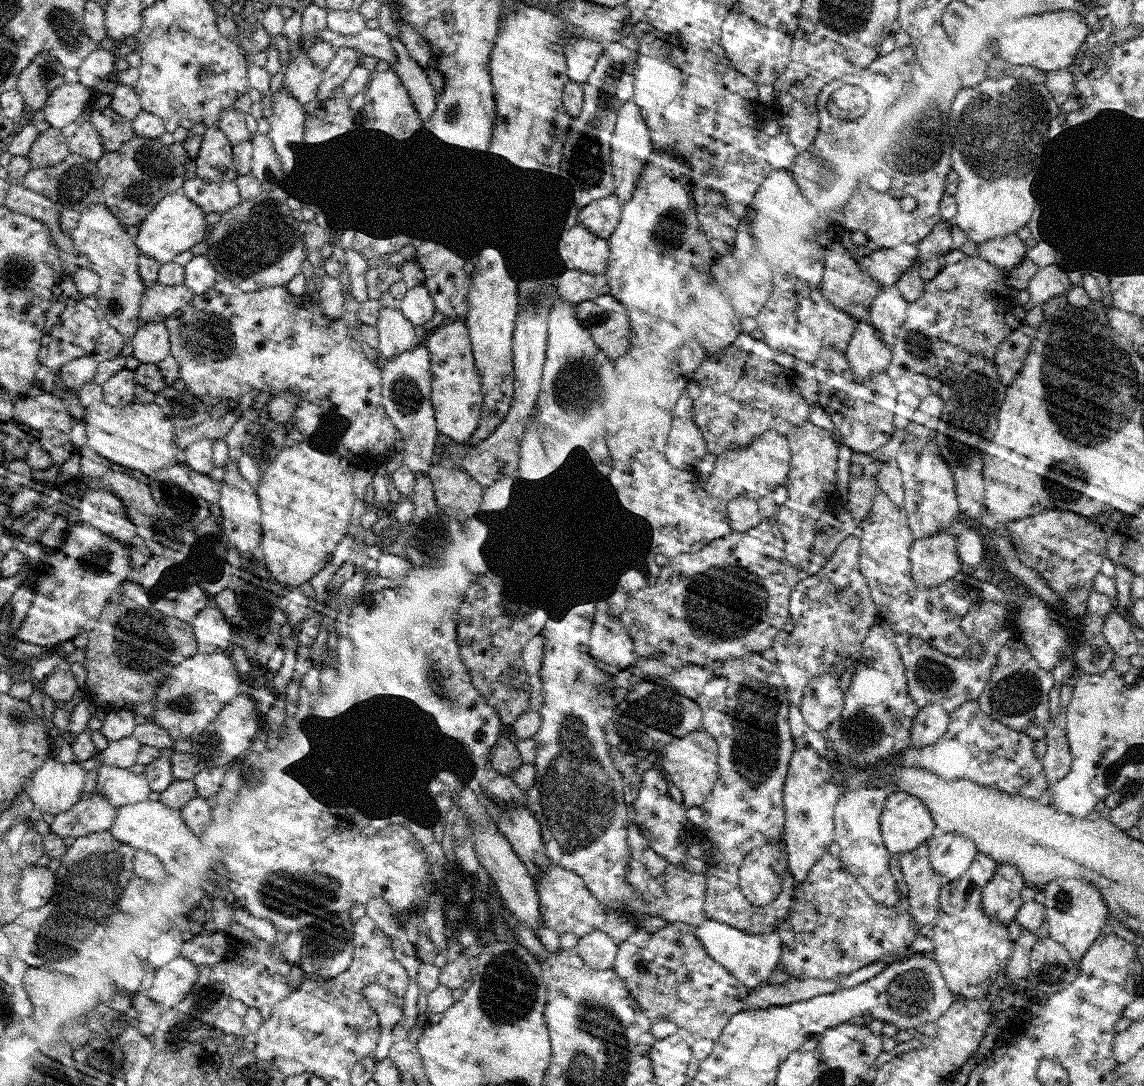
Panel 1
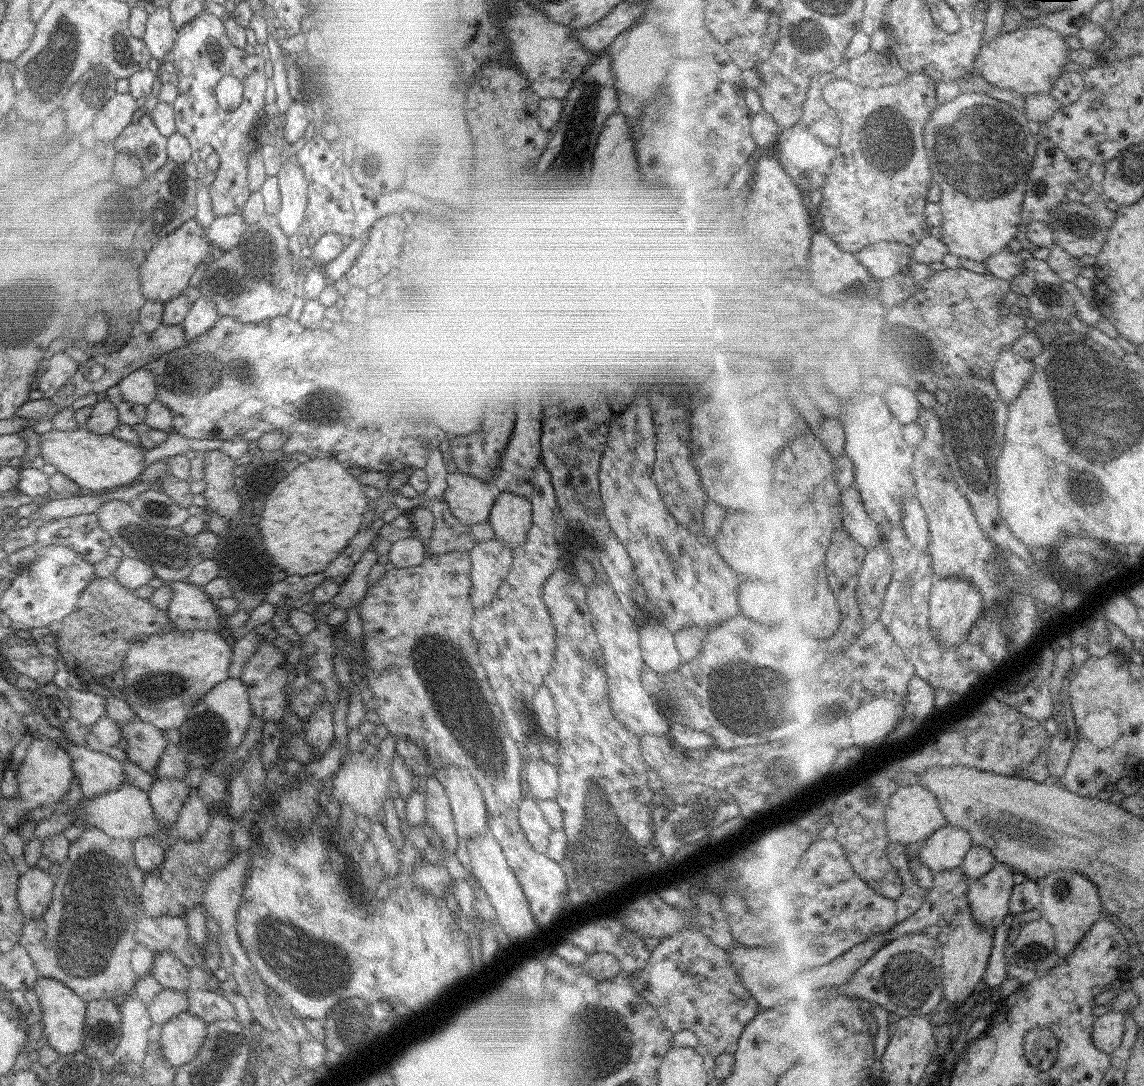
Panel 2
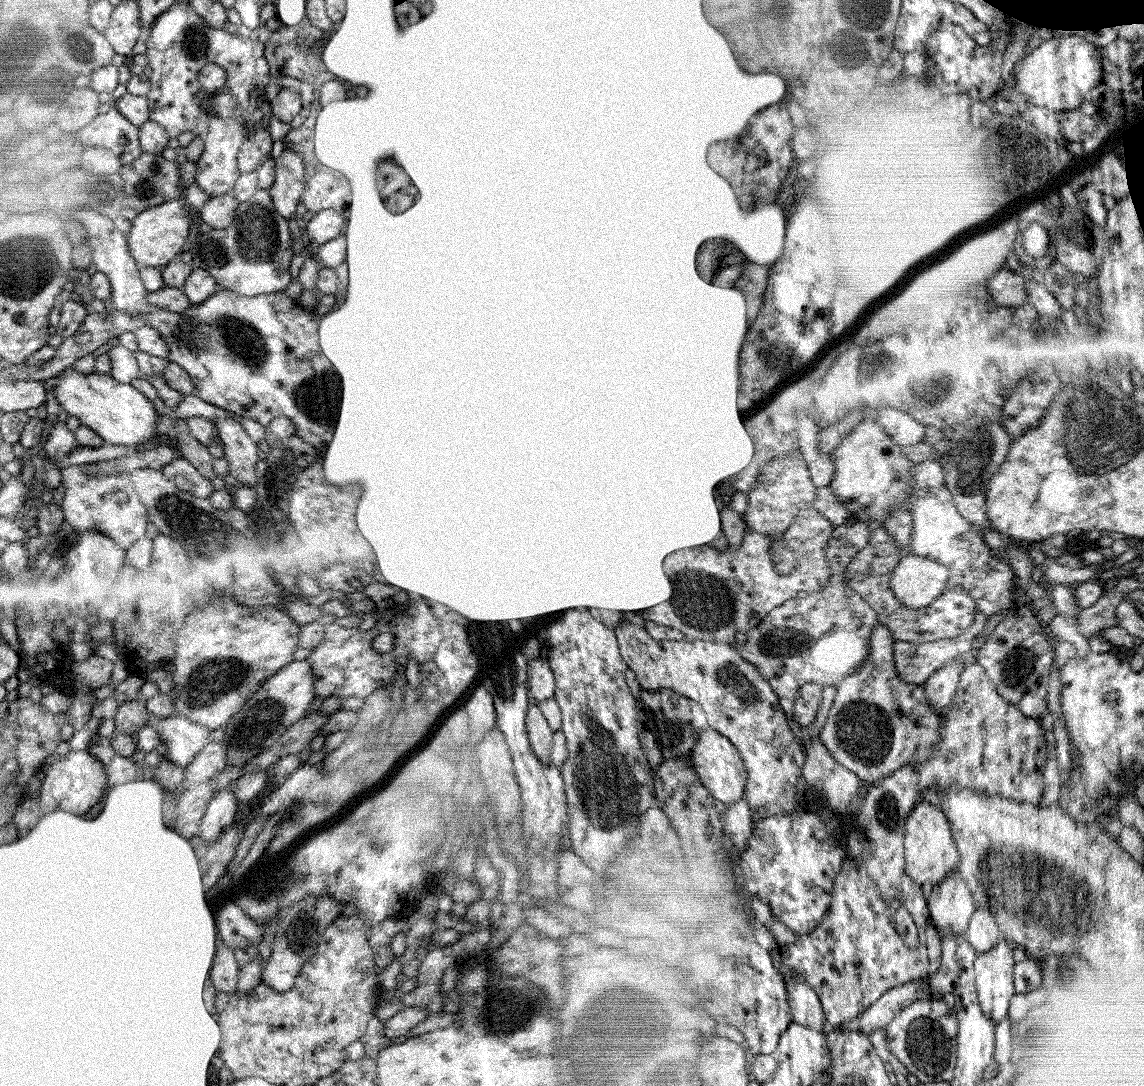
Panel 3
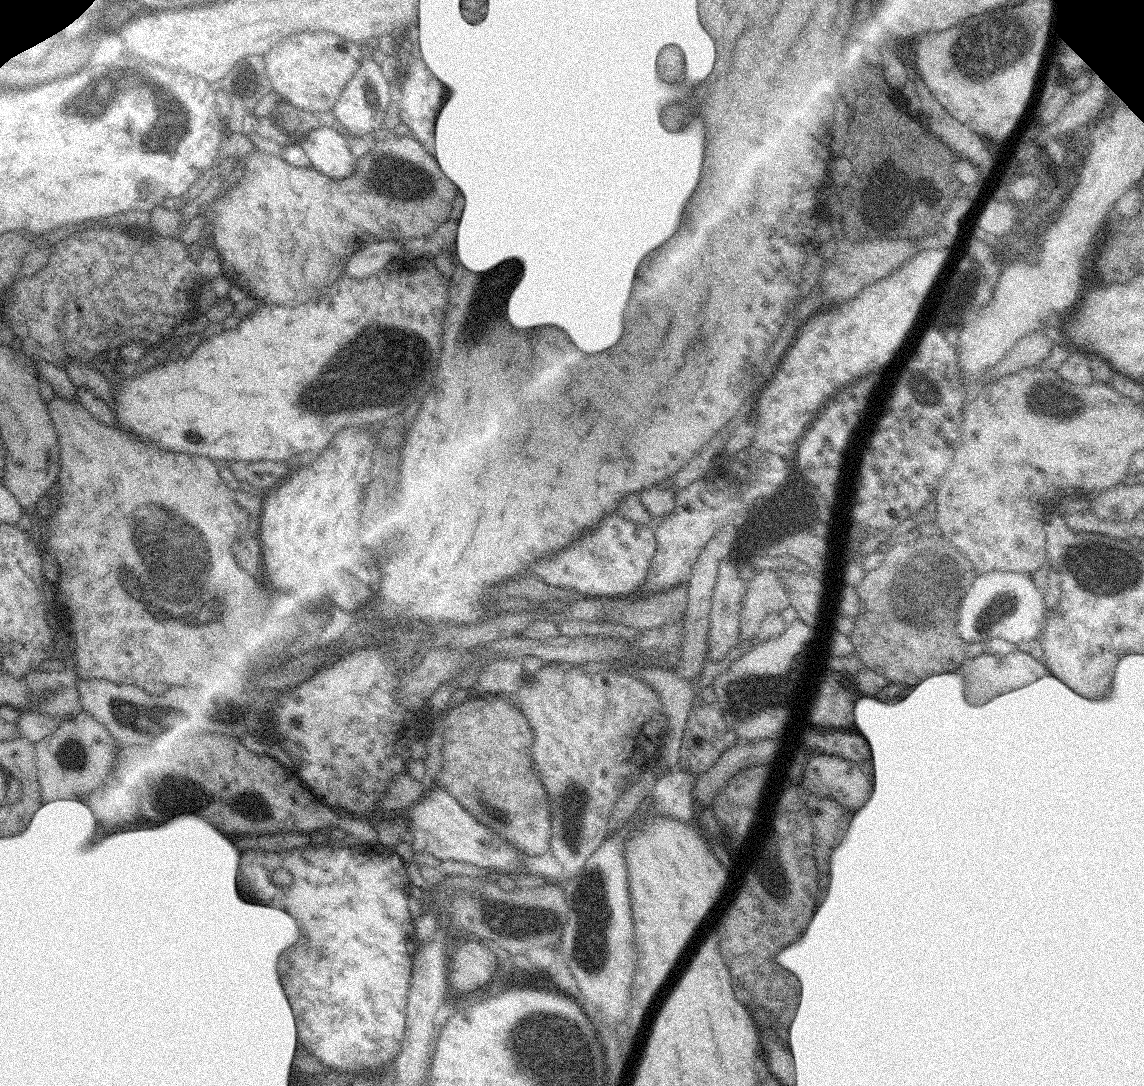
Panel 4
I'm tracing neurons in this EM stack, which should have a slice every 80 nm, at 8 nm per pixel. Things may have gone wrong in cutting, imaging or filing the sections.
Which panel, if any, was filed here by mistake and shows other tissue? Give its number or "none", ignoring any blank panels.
4

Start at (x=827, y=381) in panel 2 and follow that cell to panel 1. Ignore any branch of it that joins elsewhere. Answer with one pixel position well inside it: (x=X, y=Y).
(x=869, y=356)

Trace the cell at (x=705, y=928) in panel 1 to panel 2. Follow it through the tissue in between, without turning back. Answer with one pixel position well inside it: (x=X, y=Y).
(x=763, y=973)

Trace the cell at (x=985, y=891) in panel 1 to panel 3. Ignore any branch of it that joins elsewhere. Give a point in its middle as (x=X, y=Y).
(x=993, y=980)

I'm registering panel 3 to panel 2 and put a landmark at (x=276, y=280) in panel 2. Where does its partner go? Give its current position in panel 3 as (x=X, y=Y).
(x=273, y=257)

